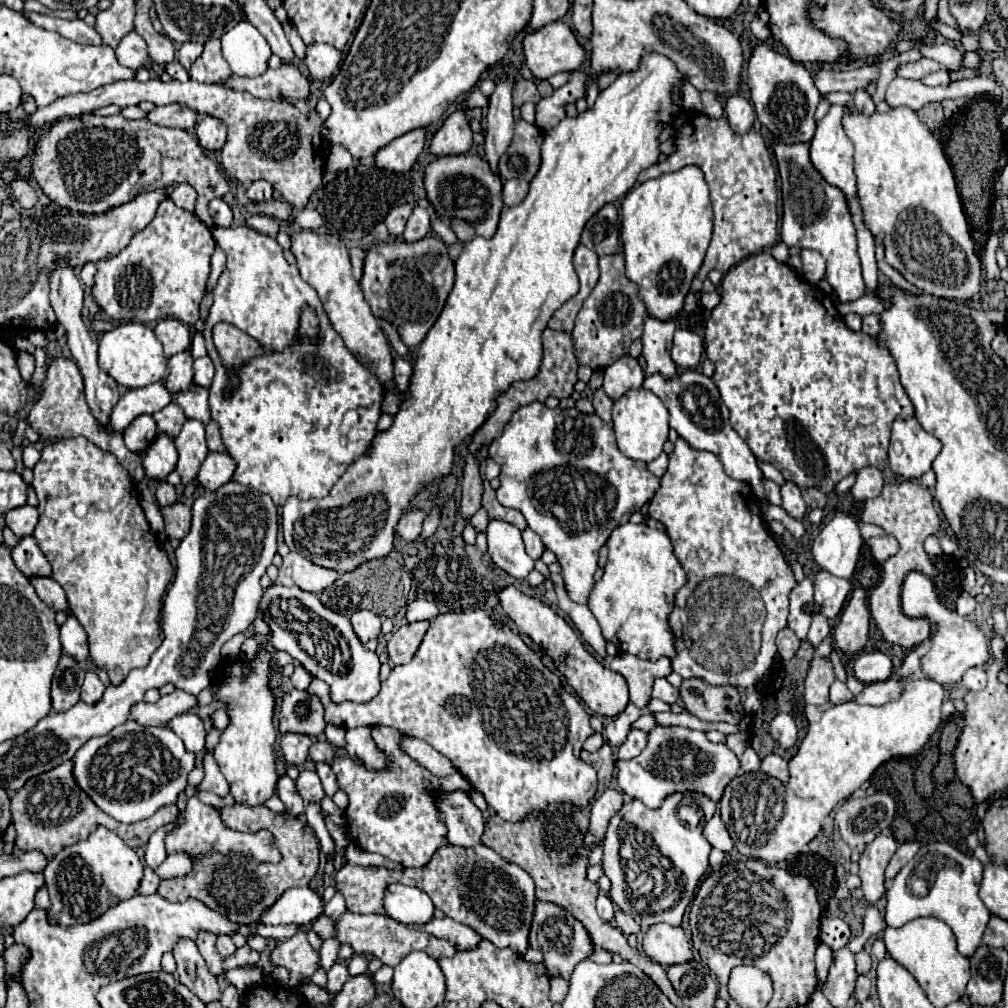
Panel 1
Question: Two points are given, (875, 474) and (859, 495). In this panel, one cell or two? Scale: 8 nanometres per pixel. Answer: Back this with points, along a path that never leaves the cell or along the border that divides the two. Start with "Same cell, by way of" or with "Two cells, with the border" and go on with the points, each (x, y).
Same cell, by way of (868, 483)

